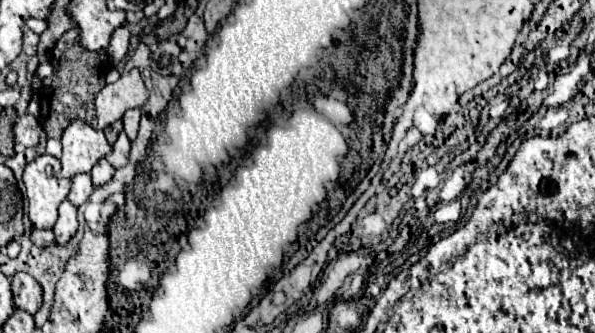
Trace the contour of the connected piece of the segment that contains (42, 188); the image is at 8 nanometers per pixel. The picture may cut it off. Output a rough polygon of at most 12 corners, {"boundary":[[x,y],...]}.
{"boundary":[[41,155],[23,172],[28,216],[53,229],[71,179],[57,179],[57,159]]}

